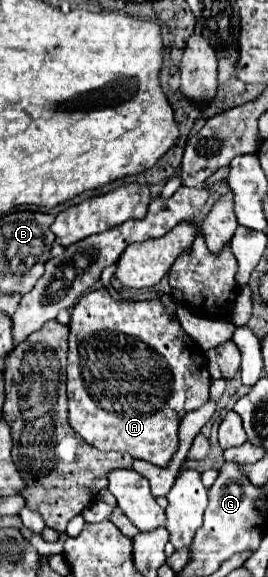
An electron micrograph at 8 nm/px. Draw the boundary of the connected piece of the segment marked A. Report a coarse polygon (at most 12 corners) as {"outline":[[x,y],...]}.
{"outline":[[106,288],[70,314],[68,422],[166,466],[210,398],[162,300]]}

